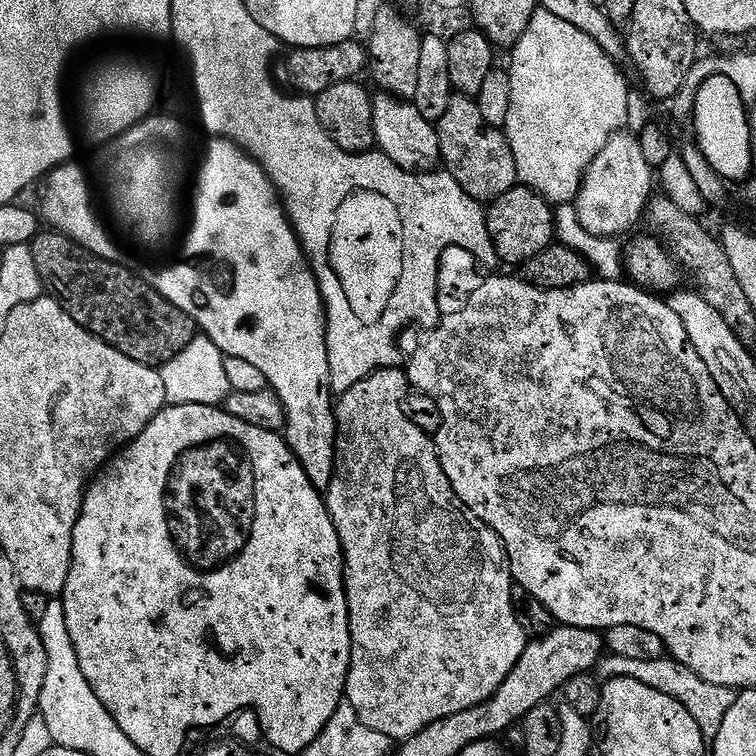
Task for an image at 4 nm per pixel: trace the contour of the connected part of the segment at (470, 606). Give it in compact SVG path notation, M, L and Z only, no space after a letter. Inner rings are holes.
M403 367L398 368L381 368L380 371L367 376L362 382L358 382L354 386L350 386L350 390L339 393L338 399L334 404L334 431L336 434L336 469L332 472L332 481L326 490L326 503L328 505L328 513L334 522L334 530L338 530L338 538L340 545L344 551L344 589L346 590L346 598L348 599L348 617L350 618L350 638L352 639L352 657L350 658L350 670L348 671L348 686L346 689L346 701L357 711L358 718L366 726L370 726L370 730L378 730L378 734L386 734L393 742L403 742L406 738L410 738L414 734L418 734L418 730L422 730L426 726L430 726L434 722L438 722L442 718L450 718L450 714L458 714L462 710L470 710L470 706L478 706L482 702L486 702L498 690L498 686L502 686L502 682L506 682L506 678L510 674L510 670L514 670L514 666L518 662L518 658L522 658L522 650L527 646L529 637L525 636L522 626L518 626L518 618L514 614L514 606L512 605L512 590L514 581L509 572L509 562L505 553L488 552L492 548L493 537L491 535L483 536L480 532L475 532L467 520L470 520L469 513L466 511L465 505L461 504L458 499L457 489L446 478L446 474L442 470L439 462L439 454L436 452L436 445L431 435L427 436L410 417L404 413L404 399L410 393L410 385L408 382L407 371Z

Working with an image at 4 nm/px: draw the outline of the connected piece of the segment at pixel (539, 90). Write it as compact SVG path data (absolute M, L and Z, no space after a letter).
M543 10L536 11L530 18L530 26L526 26L526 34L522 34L516 47L511 49L510 56L512 56L512 68L507 69L510 78L510 114L506 114L506 122L502 132L503 135L508 135L508 148L512 151L510 160L516 166L516 179L523 187L534 190L553 206L571 205L580 192L585 170L592 165L594 158L598 158L598 154L602 154L602 146L606 146L606 142L610 142L610 138L625 127L624 123L628 120L628 84L624 81L624 76L620 73L622 71L618 65L603 52L593 38L570 23L556 18L554 14Z

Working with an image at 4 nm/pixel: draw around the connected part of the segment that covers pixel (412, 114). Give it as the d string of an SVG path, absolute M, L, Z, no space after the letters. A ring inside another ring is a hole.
M383 90L377 93L372 96L372 129L376 135L376 148L407 172L423 174L439 169L442 149L437 125L422 118L412 102L400 100Z

